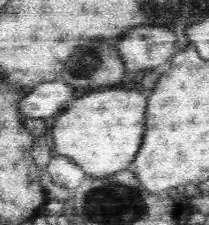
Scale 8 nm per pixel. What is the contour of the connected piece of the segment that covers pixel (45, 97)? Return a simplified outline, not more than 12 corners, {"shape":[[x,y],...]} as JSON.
{"shape":[[62,81],[40,83],[20,101],[26,117],[56,117],[74,97]]}

